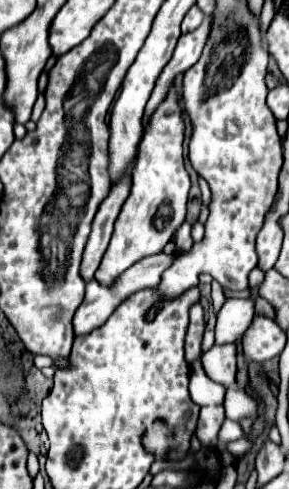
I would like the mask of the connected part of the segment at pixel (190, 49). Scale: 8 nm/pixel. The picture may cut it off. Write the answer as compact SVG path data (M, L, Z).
M205 17L205 21L201 23L201 27L197 27L191 33L185 33L179 37L179 43L175 47L175 53L171 57L171 61L163 67L161 75L155 81L153 93L145 105L145 113L143 113L143 127L149 125L149 119L153 115L153 111L165 101L169 87L173 85L175 77L179 73L185 73L185 69L189 69L193 63L197 63L199 55L201 55L201 47L205 45L209 37L209 17Z

